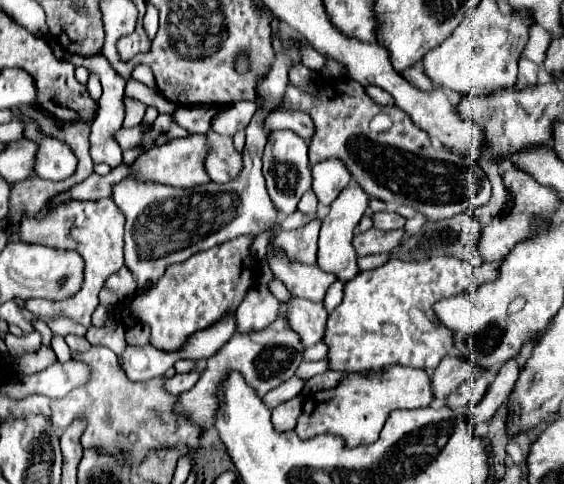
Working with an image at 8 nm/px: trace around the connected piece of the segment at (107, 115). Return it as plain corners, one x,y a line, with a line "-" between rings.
66,54
66,60
72,62
74,66
84,66
92,72
96,72
100,76
100,82
102,82
102,96
98,100
98,114
96,114
96,120
92,122
92,132
90,132
90,154
92,154
92,160
94,164
98,162
106,162
110,164
110,168
116,168
118,164
122,164
122,150
120,146
116,144
114,140
114,132
119,130
123,125
123,120
126,116
124,112
124,86
126,86
126,80
120,78
120,74
110,66
110,62
104,58
104,56
96,56
96,58
84,58
84,56
74,56
74,54

